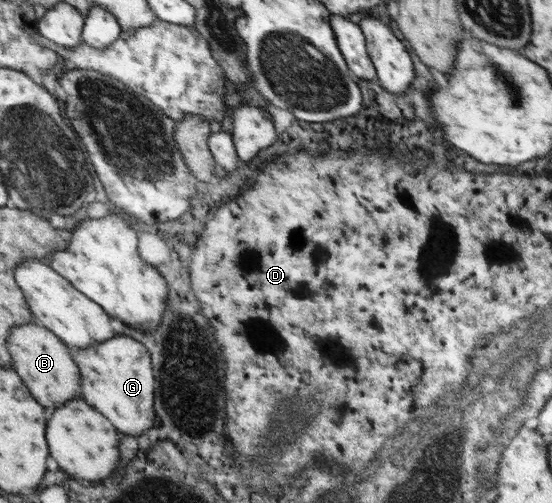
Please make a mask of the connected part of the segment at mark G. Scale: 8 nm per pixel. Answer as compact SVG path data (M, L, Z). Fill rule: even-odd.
M118 334L110 341L104 341L87 349L72 349L76 354L76 362L80 362L80 370L84 374L84 398L96 406L106 418L112 418L112 424L132 436L142 436L146 430L156 426L156 412L154 412L154 392L156 392L156 378L154 366L148 348L130 336Z

